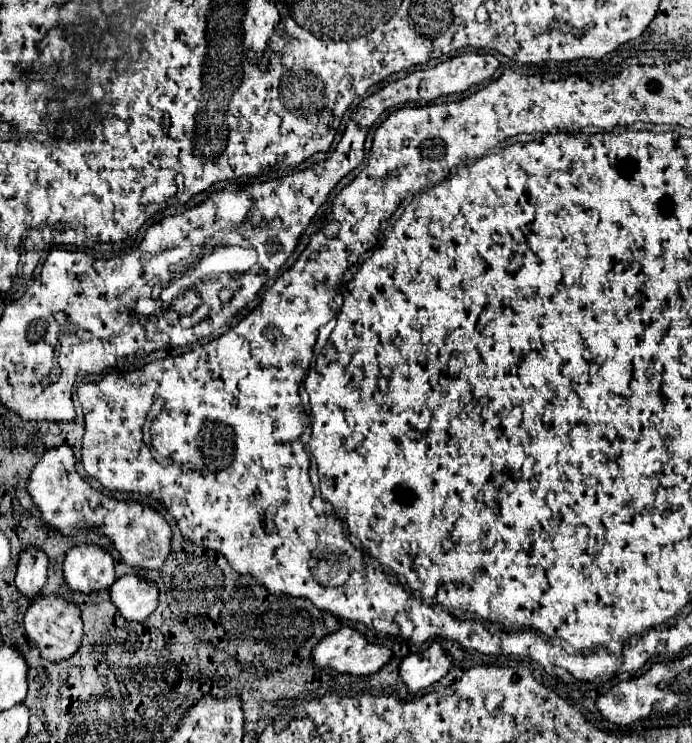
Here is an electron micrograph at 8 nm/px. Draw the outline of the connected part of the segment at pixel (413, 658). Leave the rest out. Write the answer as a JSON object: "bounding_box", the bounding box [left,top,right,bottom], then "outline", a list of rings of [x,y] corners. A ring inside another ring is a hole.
{"bounding_box":[400,642,452,692],"outline":[[[432,642],[430,648],[408,654],[402,660],[400,676],[410,692],[420,692],[446,676],[450,666],[452,656],[438,642]]]}

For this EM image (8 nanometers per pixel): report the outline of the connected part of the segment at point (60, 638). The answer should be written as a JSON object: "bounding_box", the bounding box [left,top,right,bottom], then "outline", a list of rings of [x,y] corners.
{"bounding_box":[26,596,82,662],"outline":[[[38,596],[34,604],[30,604],[28,620],[26,620],[26,634],[30,640],[36,642],[40,656],[50,662],[68,660],[80,646],[82,640],[82,618],[80,608],[74,602],[68,602],[60,596]]]}

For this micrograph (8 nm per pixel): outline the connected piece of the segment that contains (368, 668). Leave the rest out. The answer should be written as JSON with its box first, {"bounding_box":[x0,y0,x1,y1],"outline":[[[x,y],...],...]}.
{"bounding_box":[314,626,394,676],"outline":[[[344,626],[322,638],[322,642],[314,648],[314,664],[342,674],[368,676],[388,664],[392,654],[394,652],[388,646],[370,644],[364,634]]]}

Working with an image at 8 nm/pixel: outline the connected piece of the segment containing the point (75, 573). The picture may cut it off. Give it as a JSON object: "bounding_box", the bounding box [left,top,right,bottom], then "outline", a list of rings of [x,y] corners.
{"bounding_box":[64,544,116,594],"outline":[[[94,544],[74,546],[64,560],[64,578],[72,590],[84,594],[110,588],[116,580],[114,558]]]}

